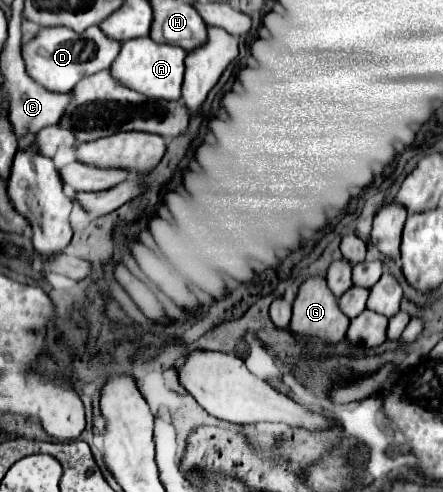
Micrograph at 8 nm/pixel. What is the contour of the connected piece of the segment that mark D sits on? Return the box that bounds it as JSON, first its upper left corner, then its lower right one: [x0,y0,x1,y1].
[22,26,120,92]

